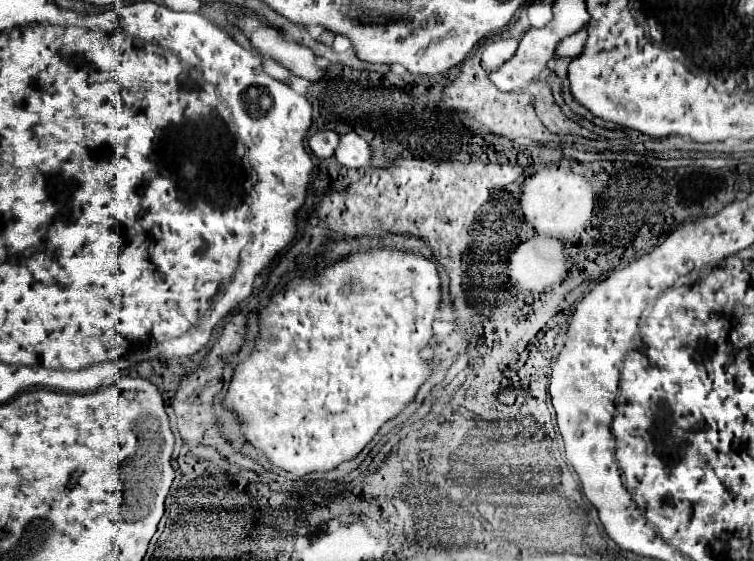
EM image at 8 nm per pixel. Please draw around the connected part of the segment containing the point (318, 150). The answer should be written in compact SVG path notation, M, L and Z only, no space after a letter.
M317 130L307 140L311 152L315 152L317 158L333 156L333 150L335 150L337 142L339 142L339 134L335 134L333 130Z

